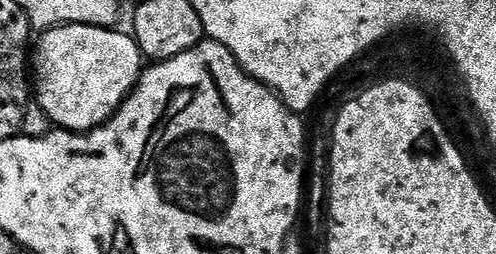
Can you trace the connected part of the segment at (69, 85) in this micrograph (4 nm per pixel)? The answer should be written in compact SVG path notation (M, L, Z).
M65 25L44 31L34 40L29 55L33 99L56 128L91 131L101 126L135 88L145 70L145 56L134 38L119 30L93 25Z

